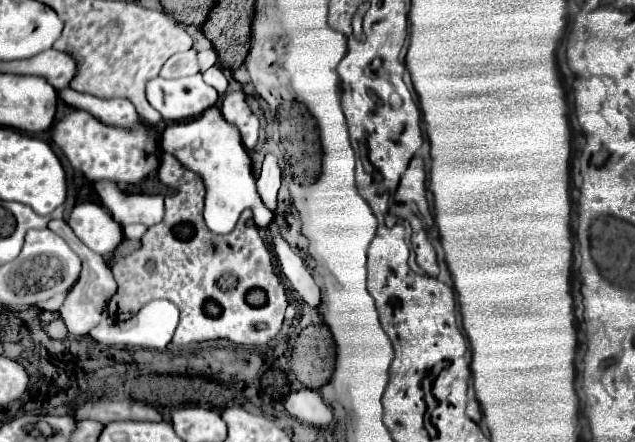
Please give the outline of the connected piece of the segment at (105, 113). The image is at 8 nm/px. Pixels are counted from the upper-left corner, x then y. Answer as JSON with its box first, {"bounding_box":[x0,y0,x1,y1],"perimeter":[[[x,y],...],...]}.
{"bounding_box":[60,88,142,130],"perimeter":[[[70,88],[62,90],[60,98],[66,104],[74,102],[74,108],[90,112],[96,120],[100,120],[100,122],[104,122],[108,126],[132,130],[136,124],[142,124],[138,112],[134,110],[134,104],[130,100],[124,100],[124,98],[102,100],[102,98],[94,98],[90,94],[78,94],[78,92],[70,90]]]}

